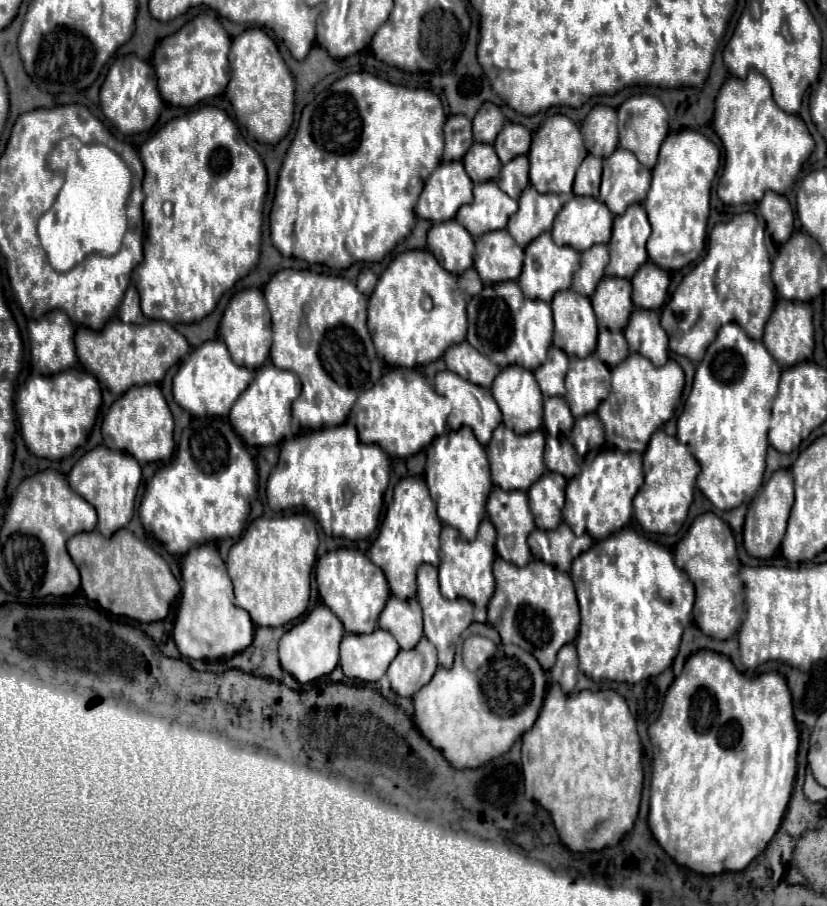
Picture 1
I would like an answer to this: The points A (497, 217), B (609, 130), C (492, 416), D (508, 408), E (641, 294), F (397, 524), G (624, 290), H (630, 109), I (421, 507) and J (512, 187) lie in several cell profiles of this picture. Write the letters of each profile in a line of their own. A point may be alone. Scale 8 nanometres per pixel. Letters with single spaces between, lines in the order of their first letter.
A
B
C
D
E
F I
G
H
J

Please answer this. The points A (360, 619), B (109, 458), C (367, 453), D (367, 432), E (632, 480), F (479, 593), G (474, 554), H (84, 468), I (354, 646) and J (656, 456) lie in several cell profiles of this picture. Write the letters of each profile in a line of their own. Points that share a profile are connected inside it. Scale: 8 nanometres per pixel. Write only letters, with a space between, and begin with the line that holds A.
A
B H
C
D
E
F G
I
J

